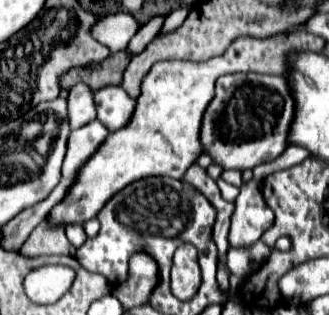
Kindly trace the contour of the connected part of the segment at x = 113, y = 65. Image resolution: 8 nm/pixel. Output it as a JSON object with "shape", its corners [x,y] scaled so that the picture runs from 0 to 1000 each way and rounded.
{"shape":[[[343,168],[307,200],[283,200],[283,206],[264,206],[264,213],[216,219],[185,251],[185,276],[191,283],[198,276],[222,276],[240,257],[271,263],[271,276],[283,289],[295,289],[307,276],[325,276],[325,270],[368,270],[374,225],[380,225],[392,194],[398,194],[392,168]]]}

